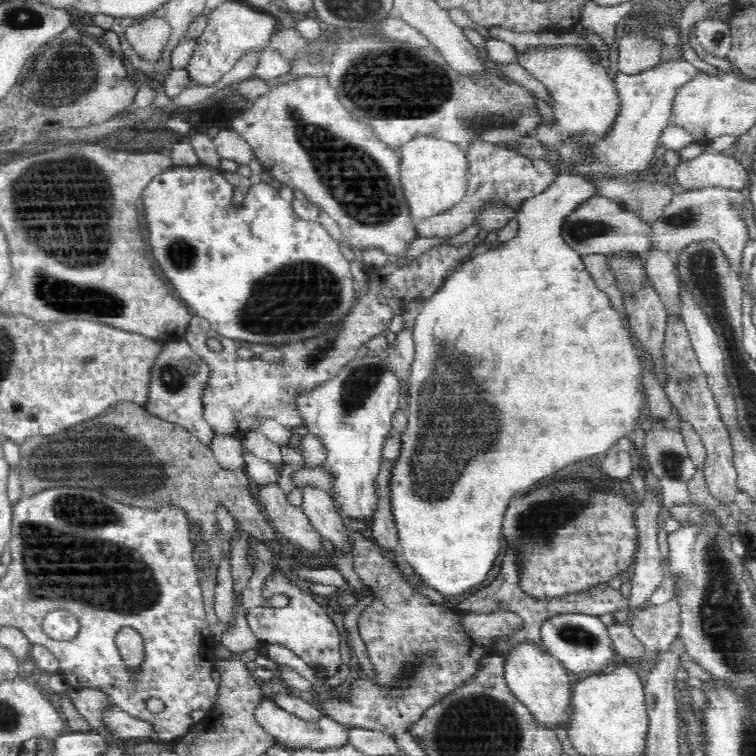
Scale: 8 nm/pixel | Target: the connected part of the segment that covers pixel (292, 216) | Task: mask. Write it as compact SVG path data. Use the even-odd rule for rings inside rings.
M198 163L194 166L172 165L168 170L157 174L156 178L144 188L144 192L141 194L142 204L144 205L142 218L148 224L148 230L146 230L148 250L152 254L152 260L156 262L158 270L162 272L164 280L170 284L172 292L178 296L178 300L182 302L192 316L209 322L211 329L225 338L278 347L282 345L284 340L288 344L288 342L300 339L306 340L306 338L312 338L316 334L322 334L322 330L332 321L346 316L346 312L352 308L354 298L356 298L349 263L339 251L338 243L322 228L319 222L300 219L294 212L291 202L282 199L278 191L271 185L263 182L252 185L240 202L234 200L233 189L233 185L224 176L224 170L220 167L212 167L208 163Z

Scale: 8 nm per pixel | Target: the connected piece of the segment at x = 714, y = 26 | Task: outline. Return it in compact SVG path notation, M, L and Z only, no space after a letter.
M702 20L695 30L696 38L706 52L716 58L725 58L731 49L729 24L715 20Z

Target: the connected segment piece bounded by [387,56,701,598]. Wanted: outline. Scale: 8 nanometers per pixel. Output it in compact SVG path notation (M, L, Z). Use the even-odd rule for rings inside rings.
M674 56L668 62L662 61L640 74L627 76L618 72L615 87L619 95L619 107L608 130L605 130L601 137L590 137L587 147L575 155L571 165L559 172L552 179L550 186L547 186L534 198L524 202L522 208L516 211L514 219L519 222L519 226L517 235L512 240L504 242L500 247L476 255L468 264L464 264L456 275L451 276L445 288L424 304L424 310L415 319L411 332L415 357L409 378L409 396L403 406L407 412L408 421L406 428L399 432L402 442L400 455L389 467L387 495L404 560L425 581L426 586L434 588L446 598L462 597L463 592L476 590L488 578L490 570L496 566L496 560L500 558L502 522L504 522L508 504L512 502L512 498L516 494L528 490L536 482L544 480L548 474L560 470L562 466L566 466L574 460L589 458L614 449L616 442L626 434L630 435L630 432L634 430L634 424L638 422L642 406L645 404L642 387L640 387L642 386L640 372L642 372L642 360L644 360L642 354L644 352L639 352L634 347L628 331L624 328L624 320L612 308L606 294L596 287L580 259L581 256L574 252L564 240L562 228L564 228L564 222L568 220L568 216L572 216L590 198L600 195L600 189L596 182L623 179L647 172L654 163L654 154L661 142L662 133L671 125L676 92L684 84L688 84L698 72L701 71L694 67L690 61L688 62L684 57Z

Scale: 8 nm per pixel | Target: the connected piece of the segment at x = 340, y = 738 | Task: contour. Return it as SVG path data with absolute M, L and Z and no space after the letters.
M264 698L262 705L256 708L254 714L266 734L270 734L276 740L276 744L289 751L306 750L314 751L314 753L326 753L330 750L337 750L348 742L347 730L329 718L321 716L317 719L303 720L303 718L279 710L266 698Z

